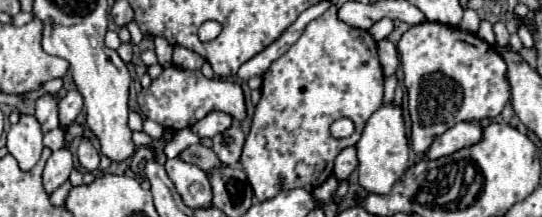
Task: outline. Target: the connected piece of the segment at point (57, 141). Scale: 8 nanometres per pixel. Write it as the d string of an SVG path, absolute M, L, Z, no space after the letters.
M53 129L53 131L49 131L49 133L43 137L43 143L45 143L45 147L49 147L51 151L63 149L63 147L65 147L65 133L63 133L63 129Z

